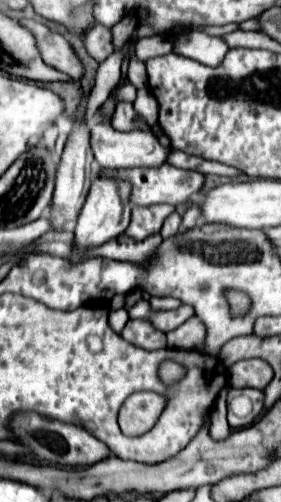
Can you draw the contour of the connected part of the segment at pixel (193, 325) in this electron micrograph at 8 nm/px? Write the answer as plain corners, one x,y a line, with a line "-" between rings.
192,316
180,328
168,332
166,336
168,336
168,346
172,350
200,350
204,344
206,330
204,324
196,316

